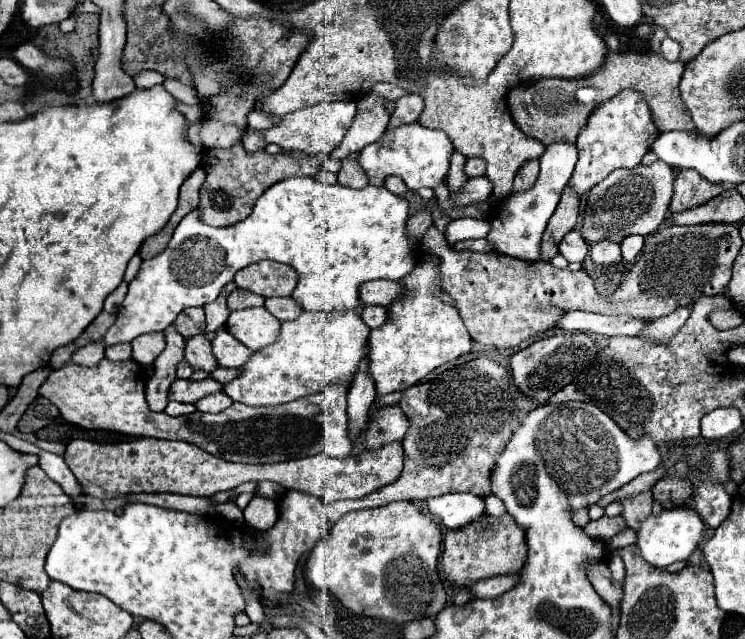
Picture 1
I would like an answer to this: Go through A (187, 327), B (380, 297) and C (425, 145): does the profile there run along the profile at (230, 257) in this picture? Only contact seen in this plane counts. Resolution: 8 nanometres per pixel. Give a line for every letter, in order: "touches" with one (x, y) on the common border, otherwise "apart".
A: touches (184, 309)
B: touches (372, 280)
C: touches (375, 185)

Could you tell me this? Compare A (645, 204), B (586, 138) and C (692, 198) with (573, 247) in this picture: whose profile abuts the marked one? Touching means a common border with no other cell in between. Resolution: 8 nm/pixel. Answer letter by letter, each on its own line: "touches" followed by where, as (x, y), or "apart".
A: touches (583, 237)
B: apart
C: apart

